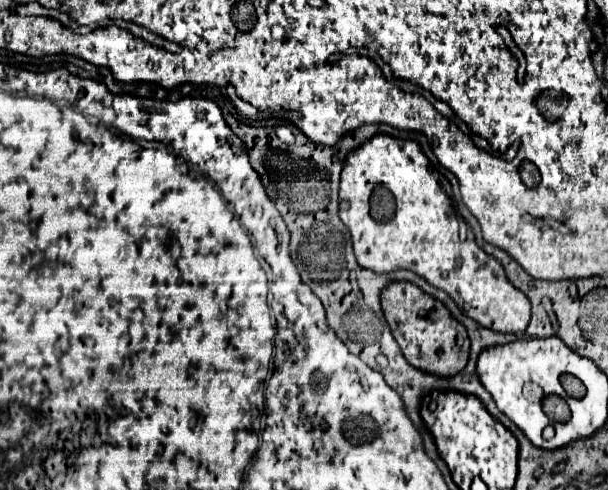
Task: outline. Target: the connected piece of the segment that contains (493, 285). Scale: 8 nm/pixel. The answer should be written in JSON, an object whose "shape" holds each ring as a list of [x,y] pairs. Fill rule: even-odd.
{"shape":[[[373,135],[369,141],[353,149],[343,165],[341,173],[341,191],[339,191],[339,217],[347,225],[357,261],[373,269],[377,273],[387,273],[393,269],[411,269],[417,275],[425,277],[433,287],[447,291],[453,301],[465,311],[467,317],[475,319],[485,327],[493,327],[501,333],[517,333],[525,331],[531,319],[531,305],[525,293],[521,293],[505,275],[503,265],[489,257],[477,243],[473,233],[469,231],[467,239],[461,241],[461,217],[453,207],[451,185],[449,181],[433,169],[431,161],[425,157],[417,141],[403,141],[389,135]]]}

